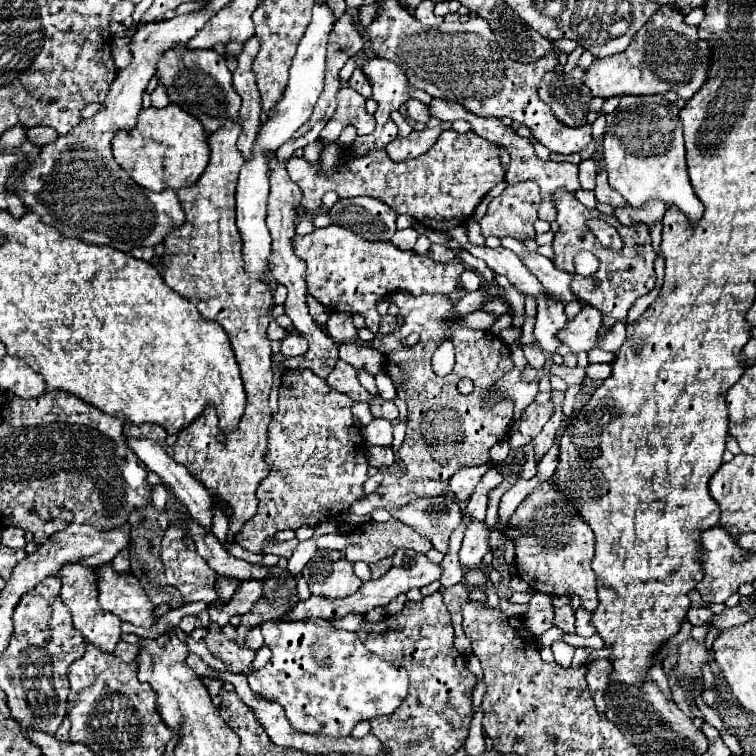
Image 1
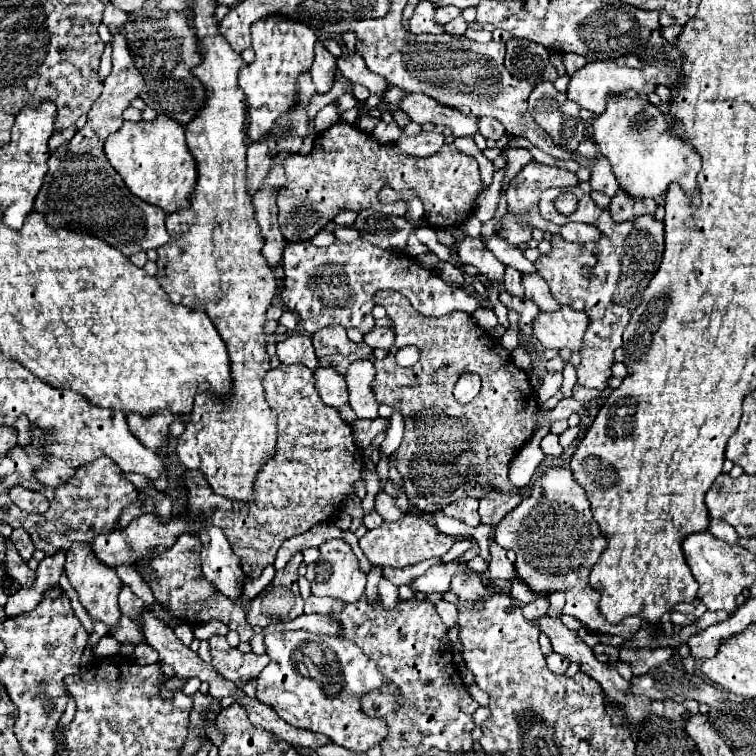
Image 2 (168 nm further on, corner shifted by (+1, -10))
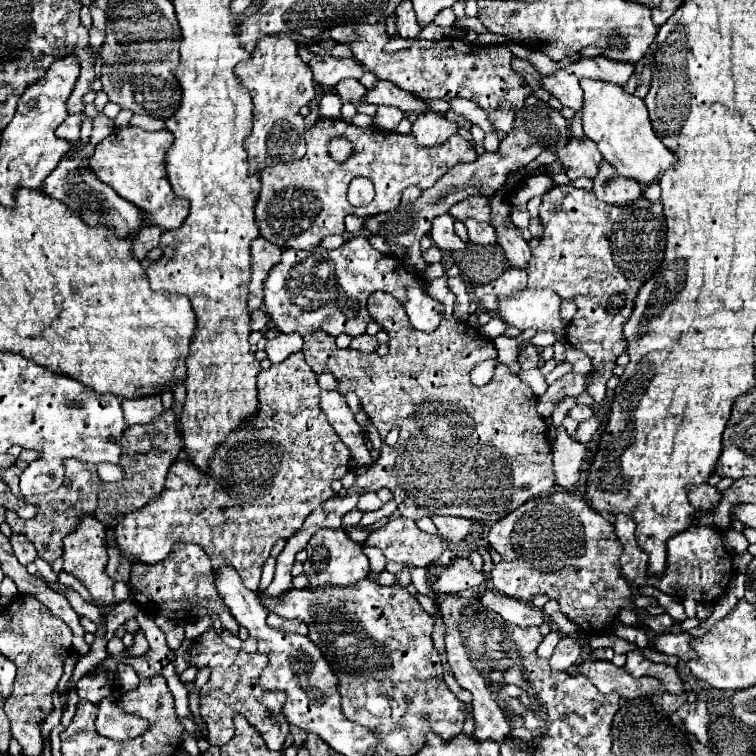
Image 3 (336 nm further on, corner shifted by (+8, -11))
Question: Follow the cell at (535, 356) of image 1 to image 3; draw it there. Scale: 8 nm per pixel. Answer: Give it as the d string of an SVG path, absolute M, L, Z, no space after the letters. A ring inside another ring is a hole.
M508 268L500 278L496 278L490 284L478 286L476 288L476 298L480 300L484 294L494 294L494 296L508 296L510 292L520 292L526 288L526 274L516 272L514 268Z

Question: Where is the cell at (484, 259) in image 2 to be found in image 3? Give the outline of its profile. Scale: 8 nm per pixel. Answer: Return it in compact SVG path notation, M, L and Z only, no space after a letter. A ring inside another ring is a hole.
M450 214L438 216L432 224L432 232L430 232L434 244L442 250L450 250L450 252L466 252L468 250L468 242L460 240L454 232L454 218Z

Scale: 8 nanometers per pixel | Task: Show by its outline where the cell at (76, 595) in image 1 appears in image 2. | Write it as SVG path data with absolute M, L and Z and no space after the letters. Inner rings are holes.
M73 543L71 545L71 549L67 551L65 573L67 573L73 589L79 593L79 601L87 609L89 617L93 621L103 621L109 629L115 627L119 623L119 617L121 617L117 595L119 595L123 583L117 577L115 569L111 569L105 563L99 563L99 559L95 559L95 553L91 551L91 543Z

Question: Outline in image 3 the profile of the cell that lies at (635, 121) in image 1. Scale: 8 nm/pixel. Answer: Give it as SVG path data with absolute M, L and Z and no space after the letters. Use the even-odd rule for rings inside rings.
M582 80L580 86L586 98L582 110L584 134L598 144L604 160L618 172L618 176L632 178L642 186L648 186L676 164L676 156L652 132L648 110L642 98L626 94L624 88L616 84L598 80Z

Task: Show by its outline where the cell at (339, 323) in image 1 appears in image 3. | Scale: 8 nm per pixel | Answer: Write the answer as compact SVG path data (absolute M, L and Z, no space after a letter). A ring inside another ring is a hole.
M446 276L436 278L426 284L428 294L440 300L446 306L444 320L434 332L420 332L412 328L408 316L404 314L404 306L388 292L374 292L368 298L368 312L374 318L382 330L390 334L390 352L386 356L376 356L376 354L362 354L352 348L338 348L336 338L326 334L326 332L310 332L304 336L304 356L308 366L316 372L330 372L336 376L338 390L346 394L348 390L356 392L360 398L362 410L370 416L374 426L378 428L380 436L386 438L386 434L394 428L400 426L400 438L394 446L382 446L378 460L368 468L364 476L356 478L354 484L347 491L344 498L334 496L320 504L316 512L312 512L302 528L288 538L284 550L280 552L276 560L276 574L272 584L260 592L262 598L282 598L288 590L292 590L292 564L296 552L304 550L310 536L320 530L320 528L340 528L342 516L356 508L358 498L368 492L378 491L378 488L388 488L394 494L394 500L398 504L398 510L402 516L408 516L412 520L420 520L424 516L436 516L436 514L452 514L452 516L462 516L470 520L480 520L480 522L496 522L504 518L508 512L516 510L520 504L524 504L530 498L544 496L552 490L556 478L552 470L552 448L548 442L548 426L544 418L536 412L536 402L538 398L530 390L528 384L524 384L516 374L510 374L504 364L498 364L494 370L494 376L488 384L484 386L474 386L470 382L470 372L474 370L476 364L498 358L496 348L490 340L486 340L484 334L480 334L476 328L472 328L466 322L460 322L454 318L454 302L456 296L450 292L446 286ZM342 352L350 352L350 356L344 360Z

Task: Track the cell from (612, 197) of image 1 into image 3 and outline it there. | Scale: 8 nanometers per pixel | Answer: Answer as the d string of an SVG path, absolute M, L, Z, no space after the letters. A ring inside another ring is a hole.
M570 138L568 146L558 152L558 160L566 166L568 178L576 180L580 176L586 176L586 178L594 180L596 174L600 172L600 162L604 158L602 158L600 150L596 148L596 144L592 144L592 140Z

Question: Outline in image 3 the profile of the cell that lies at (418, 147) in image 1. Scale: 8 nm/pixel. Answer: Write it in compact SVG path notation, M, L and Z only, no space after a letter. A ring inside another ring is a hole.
M426 112L426 114L420 114L418 120L412 124L410 134L418 146L430 148L446 142L452 134L456 134L456 130L458 130L458 124L448 122L442 114Z

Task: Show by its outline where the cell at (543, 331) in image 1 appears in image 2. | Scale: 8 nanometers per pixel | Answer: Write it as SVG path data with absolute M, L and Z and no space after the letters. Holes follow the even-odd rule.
M539 273L523 275L521 281L523 281L523 287L525 287L525 297L533 299L539 305L541 311L555 311L555 309L559 309L559 303L549 293L547 281L543 281L543 277Z

